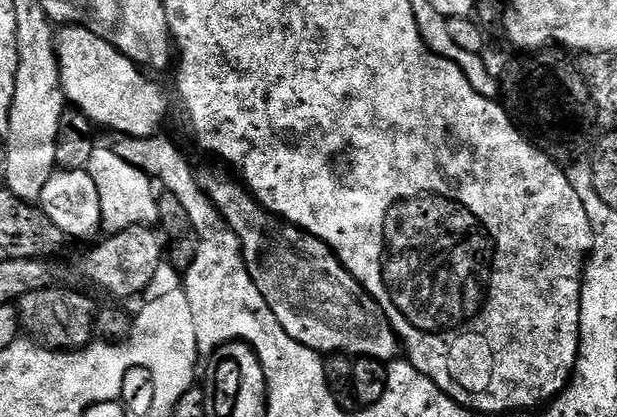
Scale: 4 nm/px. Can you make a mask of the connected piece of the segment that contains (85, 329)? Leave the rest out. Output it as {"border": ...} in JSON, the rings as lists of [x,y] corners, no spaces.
{"border":[[[59,287],[33,290],[18,300],[17,307],[22,331],[30,339],[42,344],[44,348],[56,350],[85,348],[92,343],[95,336],[97,304],[94,304],[83,292],[70,292],[67,288]]]}

